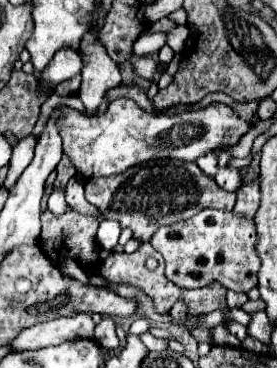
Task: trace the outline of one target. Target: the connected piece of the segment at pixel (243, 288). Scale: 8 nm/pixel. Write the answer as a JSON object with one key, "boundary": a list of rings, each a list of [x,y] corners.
{"boundary":[[[203,209],[199,215],[187,221],[157,229],[151,237],[155,251],[165,257],[165,275],[175,285],[195,289],[219,281],[227,289],[241,293],[247,293],[257,285],[257,271],[261,261],[255,253],[255,241],[255,221],[219,209]]]}

